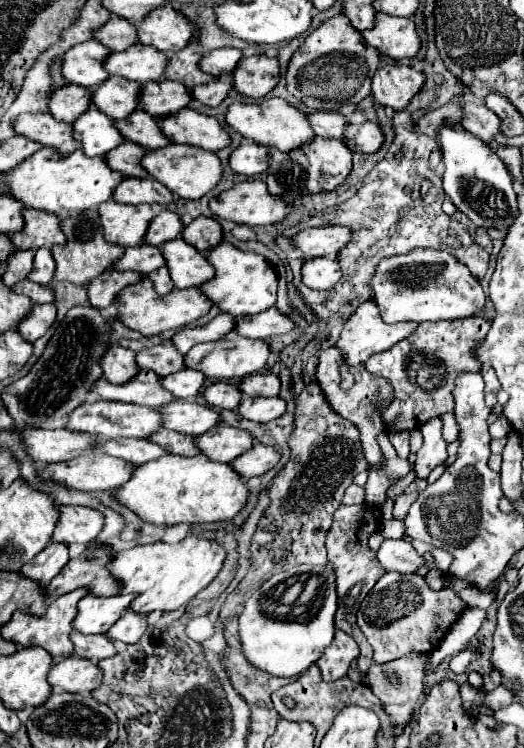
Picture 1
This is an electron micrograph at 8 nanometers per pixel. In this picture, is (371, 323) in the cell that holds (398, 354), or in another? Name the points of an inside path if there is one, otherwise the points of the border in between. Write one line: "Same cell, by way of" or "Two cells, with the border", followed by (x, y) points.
Two cells, with the border (365, 364), (372, 356), (386, 351), (393, 347), (393, 345), (398, 344), (399, 341), (410, 337), (417, 330), (419, 323)

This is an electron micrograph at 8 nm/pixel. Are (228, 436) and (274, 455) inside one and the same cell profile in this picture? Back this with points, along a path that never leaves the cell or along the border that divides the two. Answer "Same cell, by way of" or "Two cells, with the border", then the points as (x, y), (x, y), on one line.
Two cells, with the border (231, 464), (237, 457), (252, 449), (256, 442)

